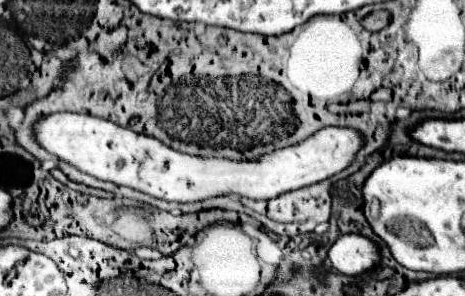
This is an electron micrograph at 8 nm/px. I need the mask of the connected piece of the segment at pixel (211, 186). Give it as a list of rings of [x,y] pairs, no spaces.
[[[53,113],[35,121],[37,145],[79,171],[125,185],[163,201],[203,201],[217,195],[237,195],[251,199],[273,199],[281,193],[321,183],[347,169],[365,147],[365,135],[353,127],[325,127],[297,147],[277,149],[257,161],[227,161],[213,157],[193,157],[169,149],[161,141],[133,133],[113,121],[81,113]]]

